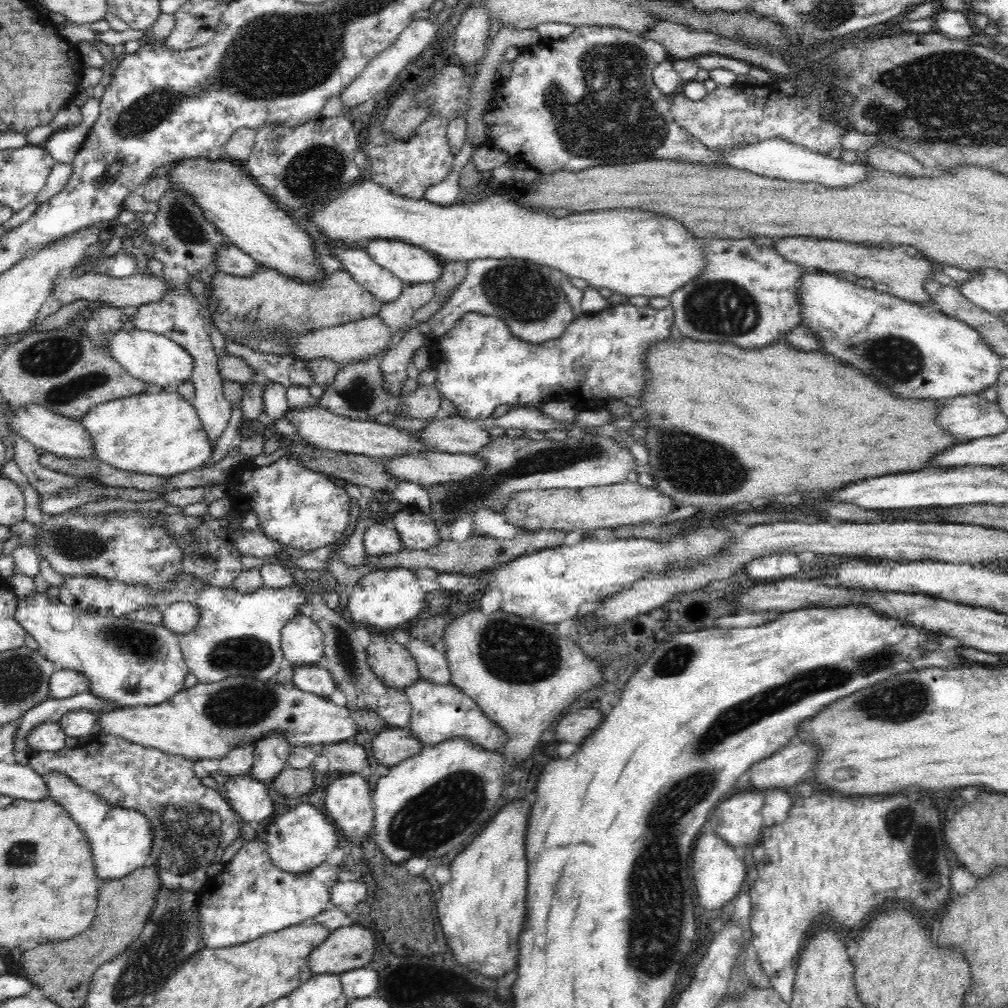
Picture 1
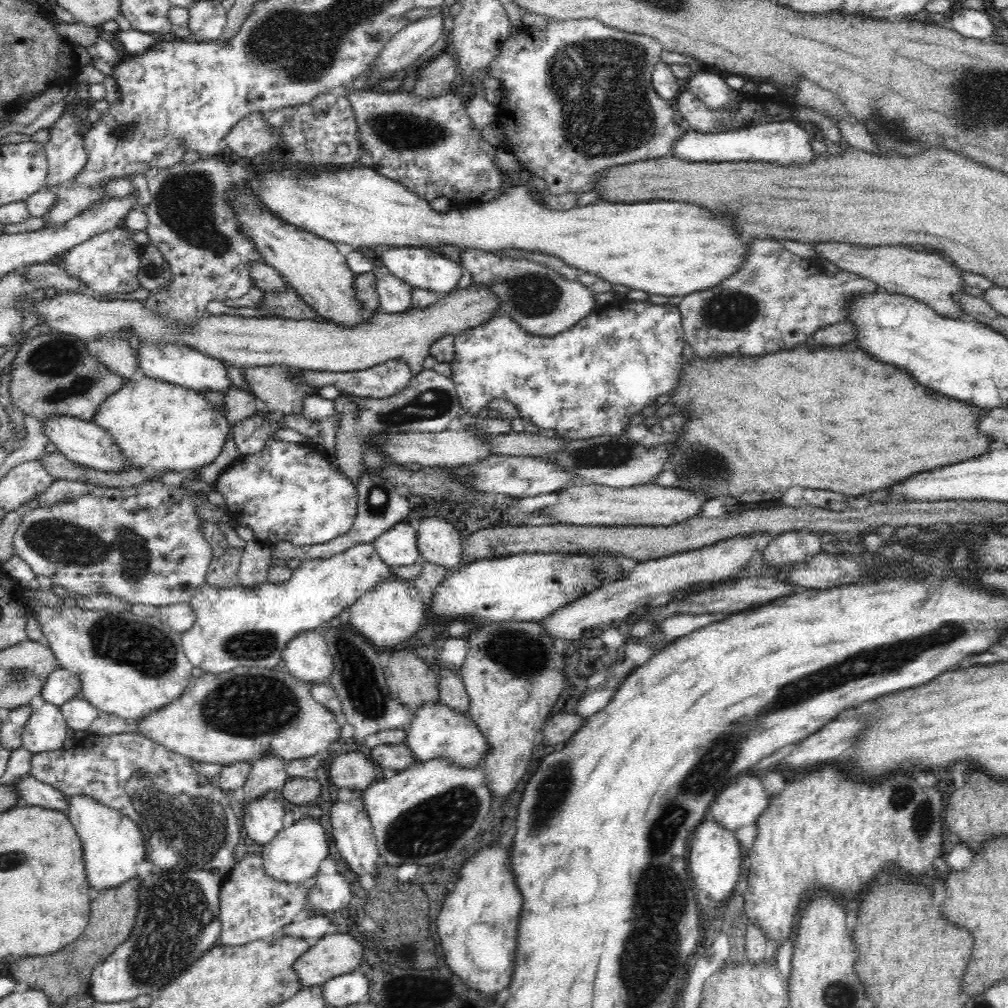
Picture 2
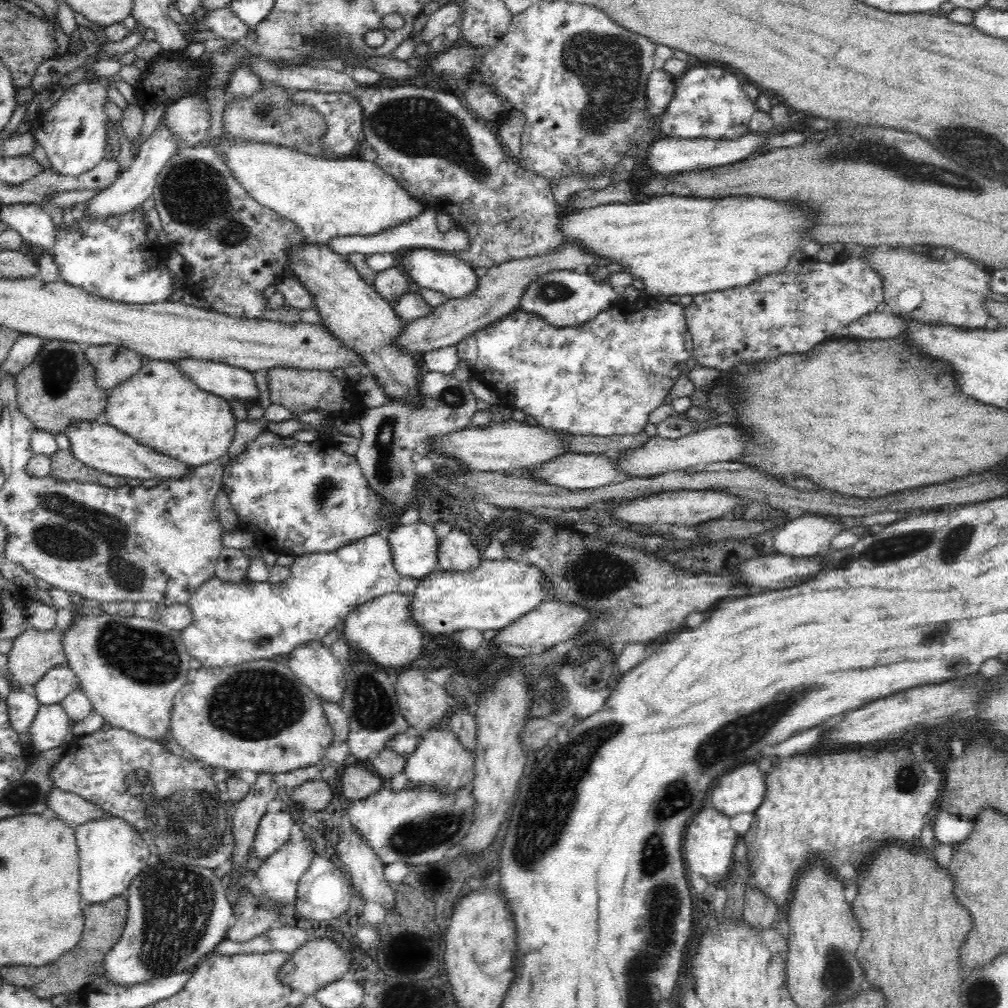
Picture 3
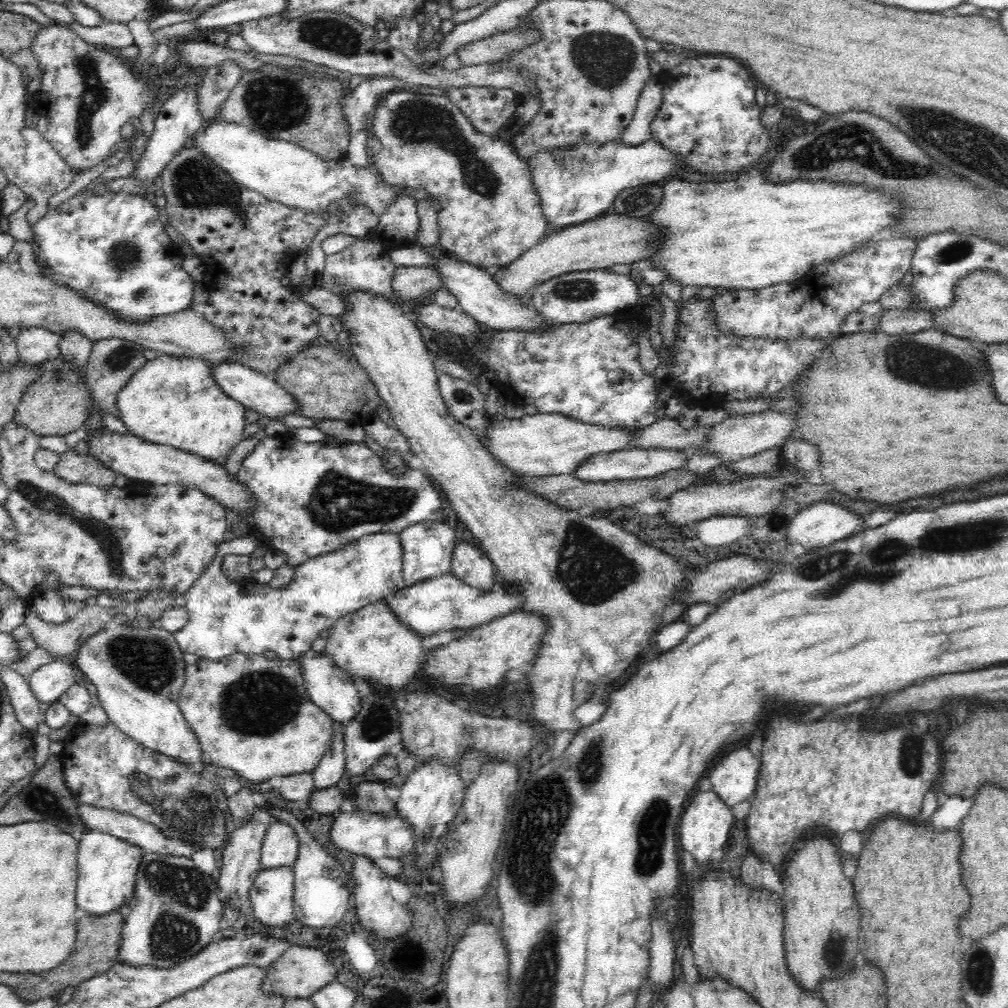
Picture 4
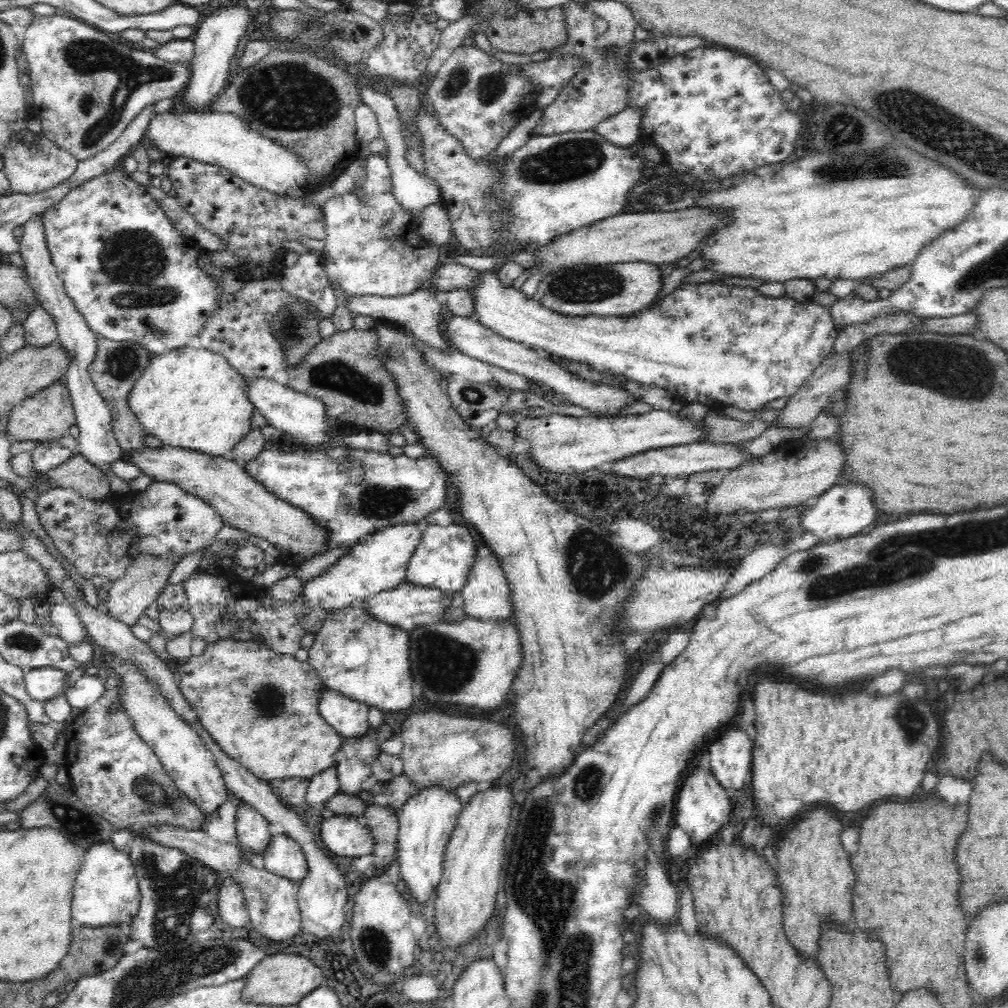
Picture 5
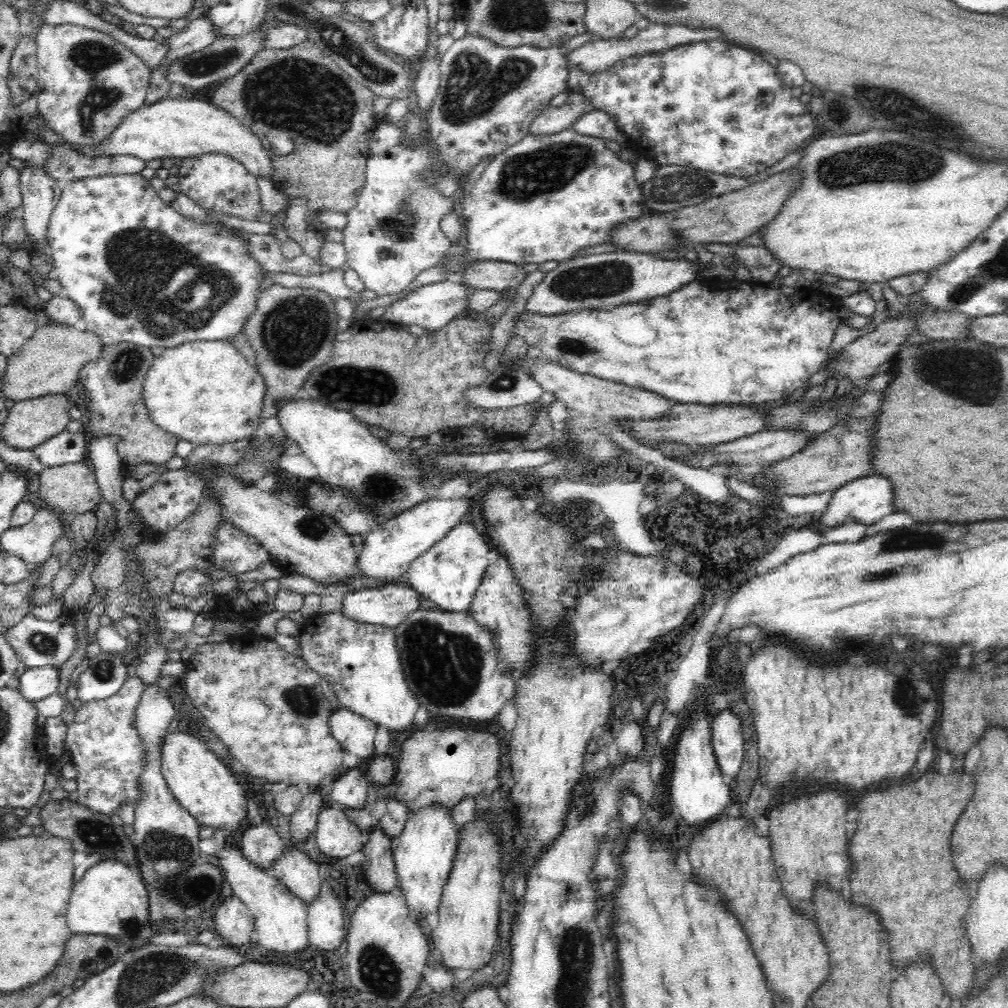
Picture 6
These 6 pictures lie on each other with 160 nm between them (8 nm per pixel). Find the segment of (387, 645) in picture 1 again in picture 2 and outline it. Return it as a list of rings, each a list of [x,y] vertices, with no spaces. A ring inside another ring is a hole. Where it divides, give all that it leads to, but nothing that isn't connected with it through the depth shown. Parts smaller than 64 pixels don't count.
[[[401,648],[396,654],[389,655],[386,668],[384,668],[384,680],[390,694],[398,699],[403,705],[413,710],[413,714],[424,702],[436,702],[438,696],[438,681],[436,674],[424,661],[418,658],[415,651]]]

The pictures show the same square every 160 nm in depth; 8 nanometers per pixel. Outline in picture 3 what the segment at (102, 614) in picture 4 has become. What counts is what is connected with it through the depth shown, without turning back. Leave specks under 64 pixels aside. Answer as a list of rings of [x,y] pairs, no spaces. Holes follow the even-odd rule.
[[[30,623],[27,626],[26,632],[12,640],[12,649],[3,669],[10,691],[35,686],[52,667],[66,663],[60,641],[62,630],[40,632]]]

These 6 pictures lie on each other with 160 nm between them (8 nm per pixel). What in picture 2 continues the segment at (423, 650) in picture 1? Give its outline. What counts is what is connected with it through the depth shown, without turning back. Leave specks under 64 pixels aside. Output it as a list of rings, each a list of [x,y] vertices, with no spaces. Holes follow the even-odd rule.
[[[438,666],[436,681],[438,681],[438,696],[441,703],[456,712],[469,712],[468,695],[458,671]]]

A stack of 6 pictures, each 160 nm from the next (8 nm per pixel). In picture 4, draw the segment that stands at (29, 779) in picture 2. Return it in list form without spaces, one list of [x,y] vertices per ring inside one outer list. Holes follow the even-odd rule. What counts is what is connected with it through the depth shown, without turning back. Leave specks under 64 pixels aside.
[[[76,801],[74,805],[76,805],[74,814],[78,813],[78,815],[80,815],[78,819],[82,819],[82,823],[84,823],[87,830],[98,830],[116,835],[120,840],[125,840],[139,847],[147,854],[148,852],[156,852],[156,854],[172,854],[172,856],[190,856],[190,854],[194,854],[201,850],[201,848],[195,848],[190,842],[168,838],[162,835],[154,825],[148,824],[146,821],[140,820],[135,816],[116,812],[114,810],[95,808],[95,806],[82,804],[79,801]]]

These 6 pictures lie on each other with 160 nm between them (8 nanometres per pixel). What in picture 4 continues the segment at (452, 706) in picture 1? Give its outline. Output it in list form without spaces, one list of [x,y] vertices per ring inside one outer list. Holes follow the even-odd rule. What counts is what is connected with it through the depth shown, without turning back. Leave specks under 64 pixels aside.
[[[433,757],[412,770],[412,774],[408,774],[400,782],[400,788],[401,794],[395,802],[395,810],[412,826],[418,850],[416,866],[426,870],[436,858],[436,848],[432,846],[442,838],[448,824],[452,824],[452,820],[460,812],[467,787],[464,786],[456,765],[444,764],[440,758]]]

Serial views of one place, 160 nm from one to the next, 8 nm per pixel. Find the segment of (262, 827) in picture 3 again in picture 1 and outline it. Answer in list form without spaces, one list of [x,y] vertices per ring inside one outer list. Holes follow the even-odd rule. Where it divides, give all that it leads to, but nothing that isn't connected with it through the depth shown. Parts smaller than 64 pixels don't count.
[[[244,774],[226,777],[226,798],[241,822],[258,823],[273,816],[272,800],[266,800],[268,792],[263,782]]]

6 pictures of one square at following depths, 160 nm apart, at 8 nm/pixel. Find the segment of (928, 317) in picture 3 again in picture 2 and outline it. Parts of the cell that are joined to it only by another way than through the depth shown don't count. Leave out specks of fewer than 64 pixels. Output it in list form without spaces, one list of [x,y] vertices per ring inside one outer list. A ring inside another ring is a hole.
[[[814,242],[814,260],[819,265],[828,261],[835,264],[840,271],[850,271],[870,279],[878,286],[882,286],[885,292],[905,295],[928,305],[938,314],[956,318],[965,318],[961,314],[960,306],[952,299],[956,290],[962,291],[964,281],[960,278],[960,270],[948,257],[938,256],[938,253],[912,252],[910,246],[880,246],[861,247],[845,242]]]

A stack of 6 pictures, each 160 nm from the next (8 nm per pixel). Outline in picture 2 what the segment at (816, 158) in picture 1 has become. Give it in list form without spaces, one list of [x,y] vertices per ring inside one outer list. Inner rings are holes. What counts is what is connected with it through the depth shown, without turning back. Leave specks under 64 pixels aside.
[[[764,123],[762,126],[728,132],[704,134],[688,130],[672,146],[672,155],[688,162],[758,162],[773,166],[808,166],[815,155],[810,137],[804,129],[794,123]]]

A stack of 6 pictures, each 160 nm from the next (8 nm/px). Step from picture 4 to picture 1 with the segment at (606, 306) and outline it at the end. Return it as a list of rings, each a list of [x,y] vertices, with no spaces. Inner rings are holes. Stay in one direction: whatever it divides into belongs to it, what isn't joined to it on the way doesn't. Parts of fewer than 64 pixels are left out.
[[[483,258],[466,263],[466,280],[454,289],[445,305],[429,319],[411,323],[402,338],[388,349],[381,362],[386,387],[394,396],[399,394],[407,380],[406,366],[412,362],[412,352],[424,345],[432,345],[434,338],[440,338],[463,314],[477,312],[502,319],[511,333],[520,341],[543,343],[560,338],[567,326],[574,321],[571,306],[568,305],[560,282],[552,276],[551,268],[515,258]]]

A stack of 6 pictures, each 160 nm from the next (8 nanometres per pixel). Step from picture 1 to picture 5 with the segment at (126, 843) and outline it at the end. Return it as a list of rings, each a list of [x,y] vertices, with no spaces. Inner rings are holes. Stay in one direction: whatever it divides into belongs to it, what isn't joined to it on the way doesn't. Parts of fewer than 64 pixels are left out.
[[[110,840],[85,850],[75,884],[71,912],[76,925],[98,928],[130,923],[139,910],[140,890],[130,850],[118,850]]]

